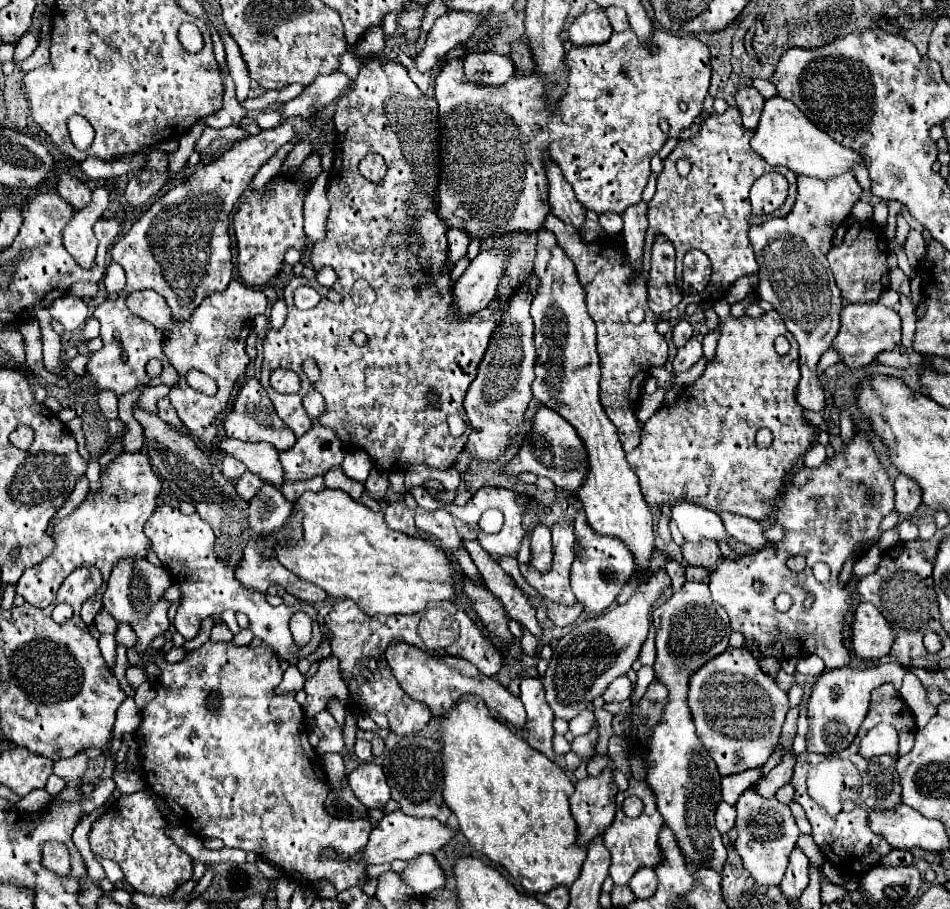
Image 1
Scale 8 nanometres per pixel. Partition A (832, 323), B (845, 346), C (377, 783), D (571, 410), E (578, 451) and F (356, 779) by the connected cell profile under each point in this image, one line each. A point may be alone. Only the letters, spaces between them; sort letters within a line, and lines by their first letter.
A
B
C F
D
E

